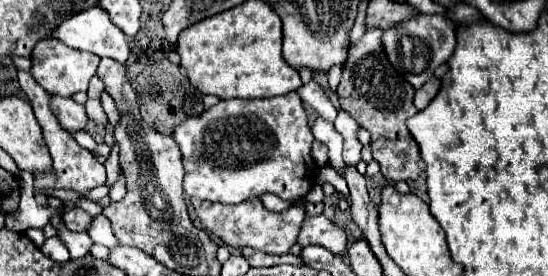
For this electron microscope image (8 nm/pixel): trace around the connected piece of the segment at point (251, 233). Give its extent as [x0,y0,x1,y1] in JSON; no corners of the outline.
[197,197,305,255]

